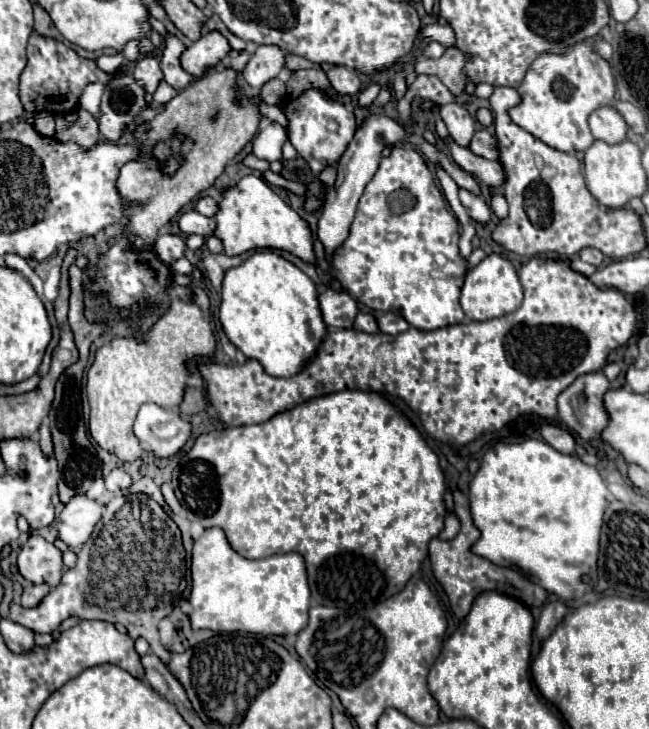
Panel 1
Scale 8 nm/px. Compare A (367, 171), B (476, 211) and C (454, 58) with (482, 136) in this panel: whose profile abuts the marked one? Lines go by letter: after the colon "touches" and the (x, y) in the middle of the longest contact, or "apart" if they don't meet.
A: apart
B: apart
C: apart

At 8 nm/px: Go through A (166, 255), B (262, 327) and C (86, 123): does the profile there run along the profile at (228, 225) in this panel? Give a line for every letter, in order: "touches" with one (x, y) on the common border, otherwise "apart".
A: apart
B: touches (264, 248)
C: apart

